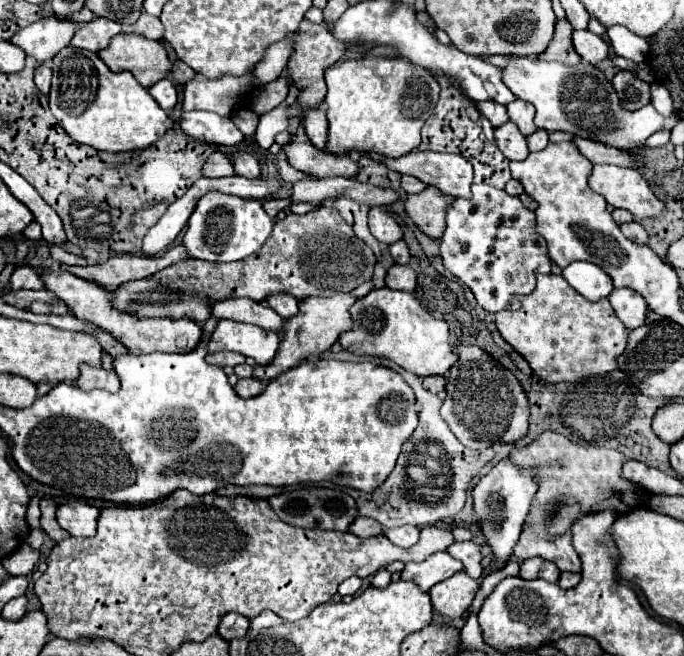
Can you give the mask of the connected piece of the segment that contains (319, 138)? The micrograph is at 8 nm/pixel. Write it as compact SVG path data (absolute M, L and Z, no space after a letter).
M324 107L306 111L302 123L304 123L304 127L306 127L306 133L308 133L310 141L312 141L320 151L326 151L328 119L326 119L326 111L324 111Z

